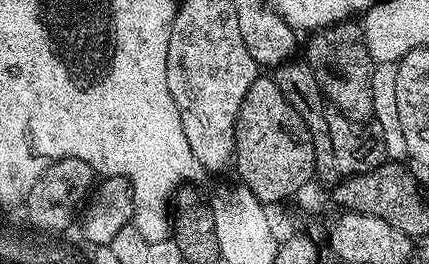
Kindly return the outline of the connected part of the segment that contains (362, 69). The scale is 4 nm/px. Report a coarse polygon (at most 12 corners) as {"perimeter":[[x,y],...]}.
{"perimeter":[[362,23],[318,29],[305,59],[328,105],[350,120],[375,114]]}

